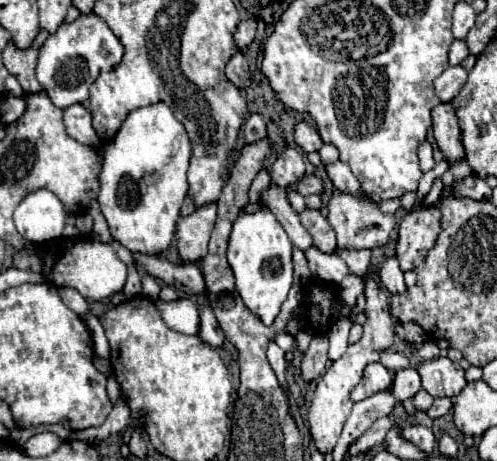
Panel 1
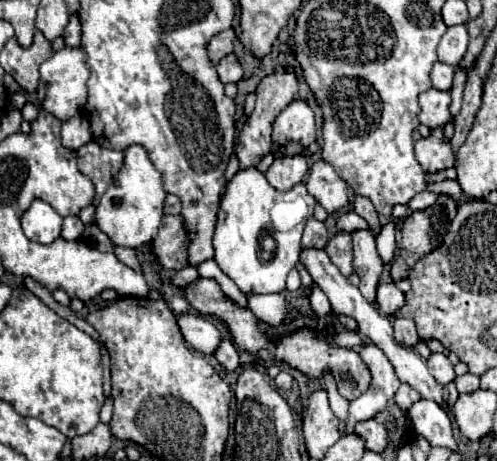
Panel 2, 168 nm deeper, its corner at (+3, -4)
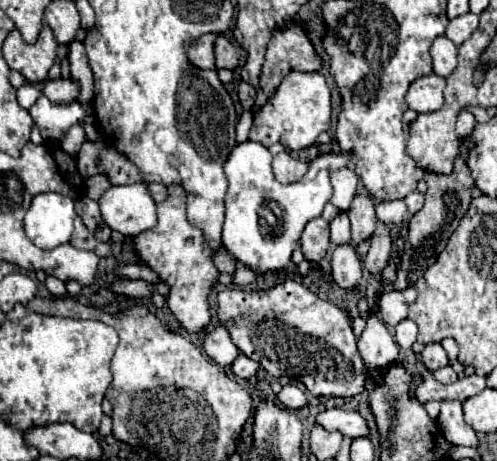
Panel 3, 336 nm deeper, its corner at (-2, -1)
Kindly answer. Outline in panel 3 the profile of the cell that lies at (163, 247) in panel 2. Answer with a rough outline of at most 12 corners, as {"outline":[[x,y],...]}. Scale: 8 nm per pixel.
{"outline":[[168,187],[138,257],[170,287],[168,307],[190,331],[210,323],[218,281],[186,195]]}

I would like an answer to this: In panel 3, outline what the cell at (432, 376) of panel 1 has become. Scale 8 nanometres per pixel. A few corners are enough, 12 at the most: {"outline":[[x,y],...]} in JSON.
{"outline":[[440,343],[426,345],[420,353],[428,371],[448,365]]}

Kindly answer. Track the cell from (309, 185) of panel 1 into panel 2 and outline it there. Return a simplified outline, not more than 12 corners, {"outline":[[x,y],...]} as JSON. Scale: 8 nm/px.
{"outline":[[325,160],[305,178],[309,194],[329,214],[349,204],[349,186]]}

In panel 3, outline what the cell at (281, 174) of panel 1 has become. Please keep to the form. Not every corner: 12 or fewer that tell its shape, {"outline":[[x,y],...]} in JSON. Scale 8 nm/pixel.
{"outline":[[280,153],[272,169],[280,183],[296,183],[306,175],[308,163]]}

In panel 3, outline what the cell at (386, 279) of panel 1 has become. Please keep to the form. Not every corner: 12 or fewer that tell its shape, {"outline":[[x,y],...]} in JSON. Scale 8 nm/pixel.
{"outline":[[384,291],[378,299],[380,317],[388,325],[406,319],[402,291]]}

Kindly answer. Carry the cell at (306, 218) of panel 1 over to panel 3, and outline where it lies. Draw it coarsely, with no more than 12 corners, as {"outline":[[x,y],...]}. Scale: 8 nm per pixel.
{"outline":[[322,217],[304,227],[300,249],[318,263],[330,245],[330,227]]}

